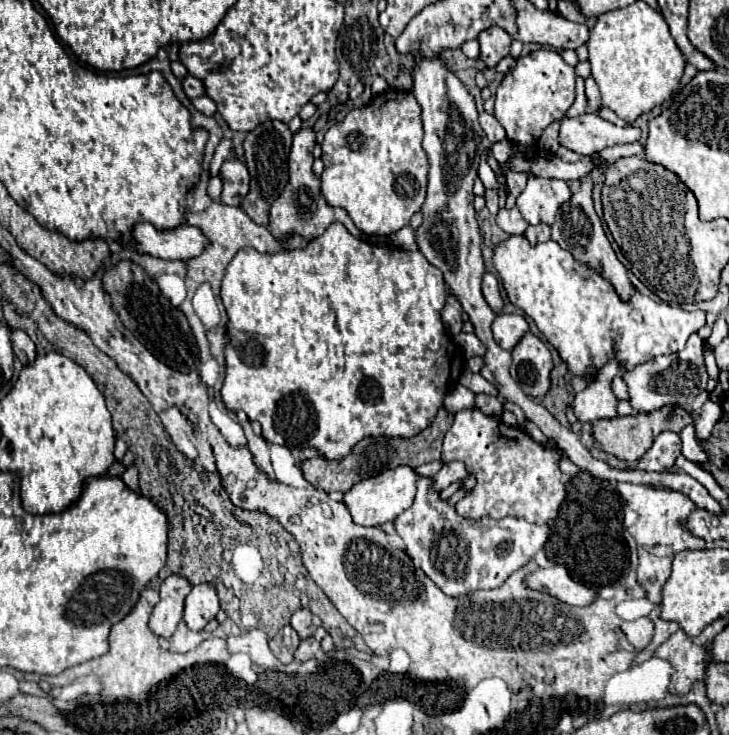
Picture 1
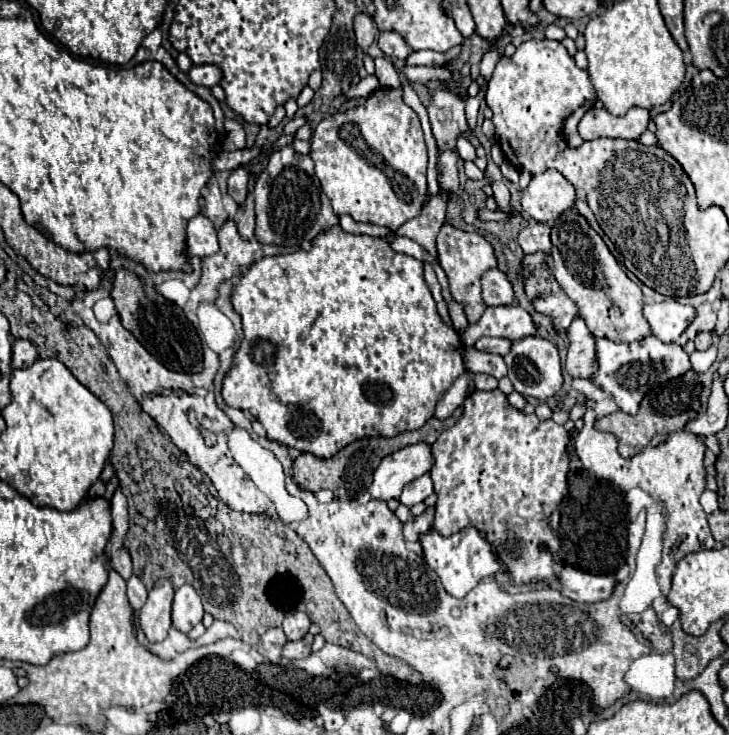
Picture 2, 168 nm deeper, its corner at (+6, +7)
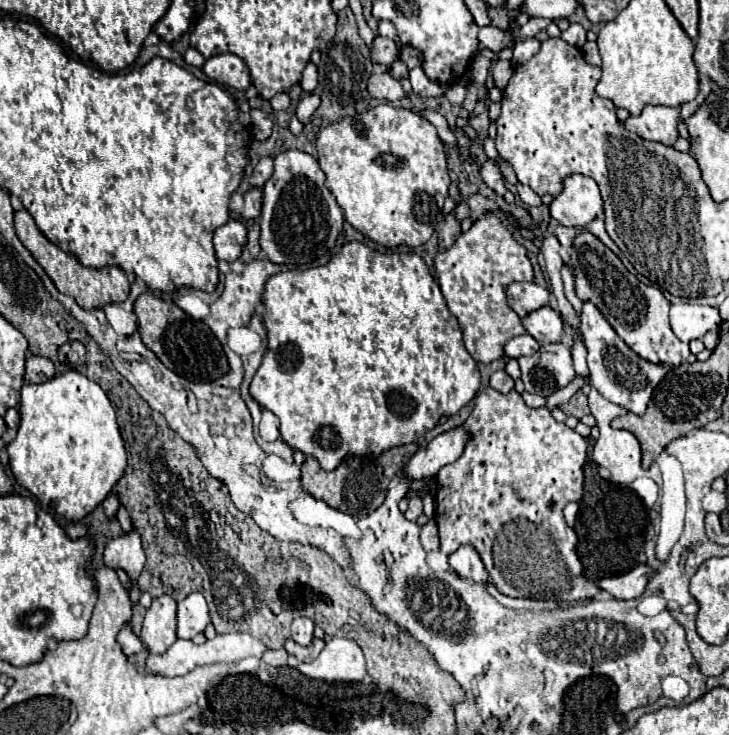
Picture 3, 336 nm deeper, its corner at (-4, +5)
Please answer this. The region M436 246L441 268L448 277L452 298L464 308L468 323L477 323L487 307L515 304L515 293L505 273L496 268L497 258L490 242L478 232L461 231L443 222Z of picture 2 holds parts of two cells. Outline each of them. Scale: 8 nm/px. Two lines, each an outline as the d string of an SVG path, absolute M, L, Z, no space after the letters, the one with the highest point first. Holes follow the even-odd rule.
M443 222L440 228L436 246L441 268L444 270L446 277L448 277L452 298L463 306L468 323L477 323L484 310L487 309L487 305L484 305L481 297L482 274L488 269L496 268L497 264L493 246L478 232L461 231L447 222Z
M488 269L481 277L481 297L487 307L515 304L515 293L505 273Z

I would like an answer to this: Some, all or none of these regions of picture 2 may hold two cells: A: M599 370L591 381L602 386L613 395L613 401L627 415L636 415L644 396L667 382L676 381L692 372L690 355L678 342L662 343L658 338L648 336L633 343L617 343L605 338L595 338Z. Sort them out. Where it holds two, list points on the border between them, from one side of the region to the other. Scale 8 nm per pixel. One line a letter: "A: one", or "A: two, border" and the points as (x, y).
A: one

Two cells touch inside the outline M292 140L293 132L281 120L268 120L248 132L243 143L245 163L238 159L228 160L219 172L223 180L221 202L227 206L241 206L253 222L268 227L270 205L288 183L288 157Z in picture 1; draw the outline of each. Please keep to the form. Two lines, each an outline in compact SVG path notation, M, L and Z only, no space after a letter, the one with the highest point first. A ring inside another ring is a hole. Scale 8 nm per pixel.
M268 120L248 132L244 140L245 166L251 182L248 194L241 207L248 217L259 226L268 227L270 205L282 193L288 183L288 157L292 146L293 132L281 120Z
M238 159L228 160L224 162L219 176L223 180L221 202L227 206L241 206L251 182L245 163Z

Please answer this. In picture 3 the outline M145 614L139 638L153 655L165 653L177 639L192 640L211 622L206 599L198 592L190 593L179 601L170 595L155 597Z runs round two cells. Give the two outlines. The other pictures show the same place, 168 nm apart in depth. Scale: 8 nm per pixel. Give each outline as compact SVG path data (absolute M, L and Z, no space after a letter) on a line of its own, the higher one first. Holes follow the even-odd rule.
M190 593L177 602L178 639L192 640L210 624L209 609L202 593Z
M170 595L155 597L146 611L139 638L150 654L165 653L178 639L177 602Z

